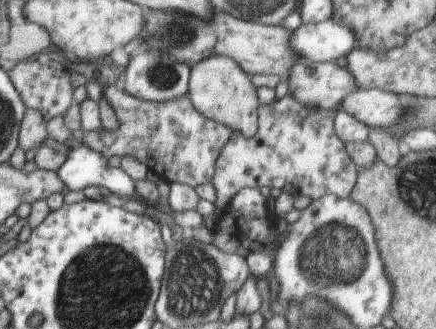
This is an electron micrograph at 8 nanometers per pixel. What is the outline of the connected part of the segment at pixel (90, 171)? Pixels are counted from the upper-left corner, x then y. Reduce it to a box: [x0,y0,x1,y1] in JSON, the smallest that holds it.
[56,135,139,200]

